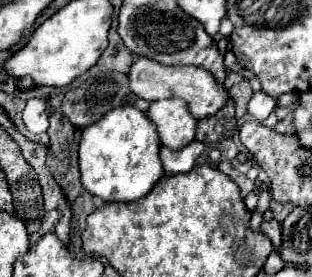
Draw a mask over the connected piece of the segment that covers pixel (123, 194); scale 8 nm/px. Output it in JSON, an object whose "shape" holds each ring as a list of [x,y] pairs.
{"shape":[[[116,107],[116,111],[108,111],[100,123],[94,123],[82,131],[82,139],[78,143],[80,181],[88,193],[106,203],[136,201],[164,177],[158,149],[160,141],[156,127],[148,123],[146,113],[134,107]]]}

